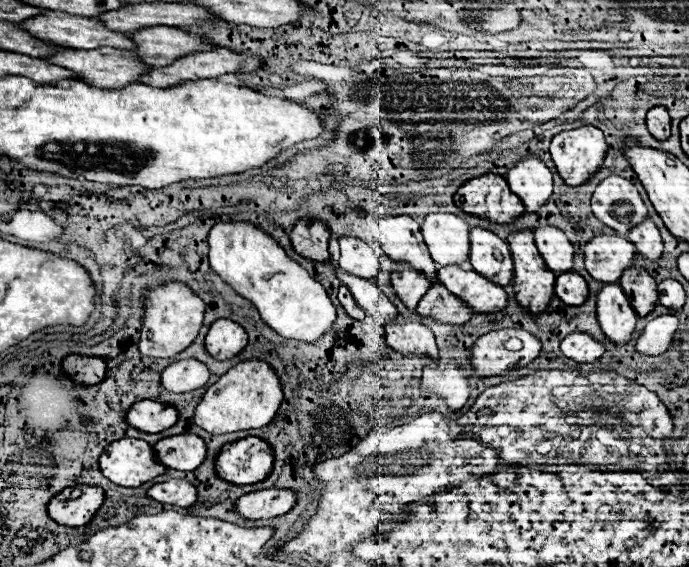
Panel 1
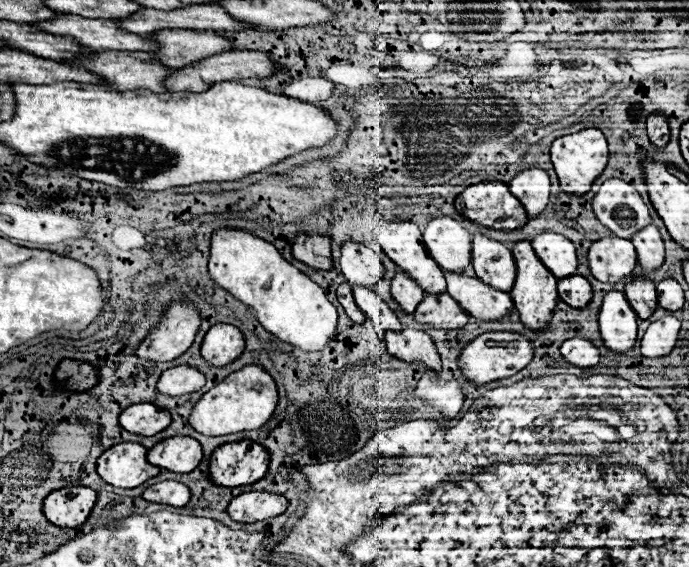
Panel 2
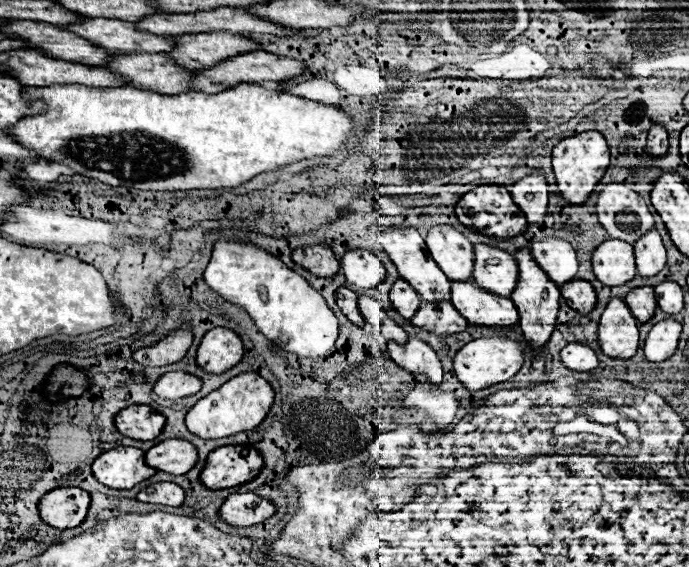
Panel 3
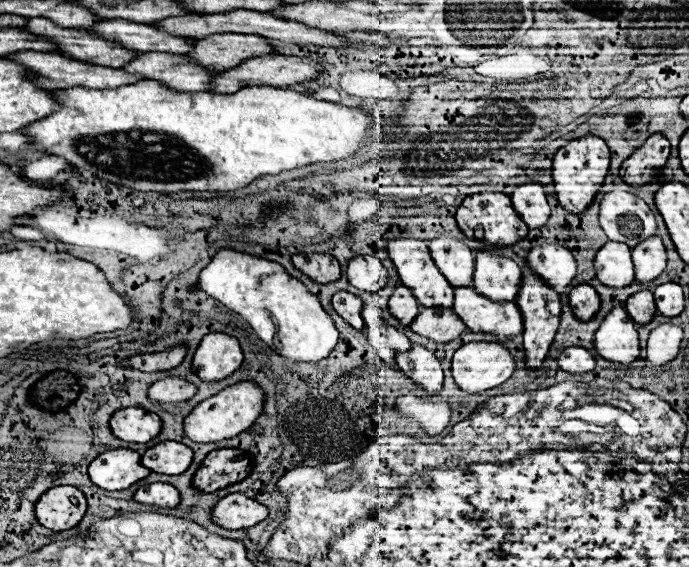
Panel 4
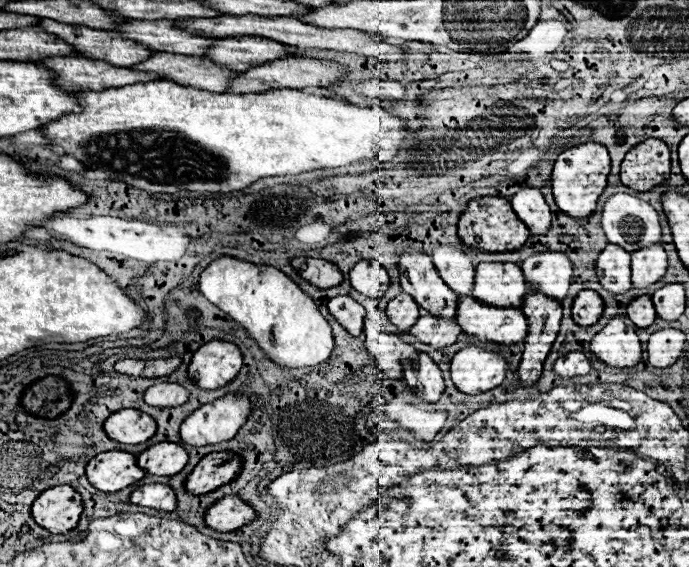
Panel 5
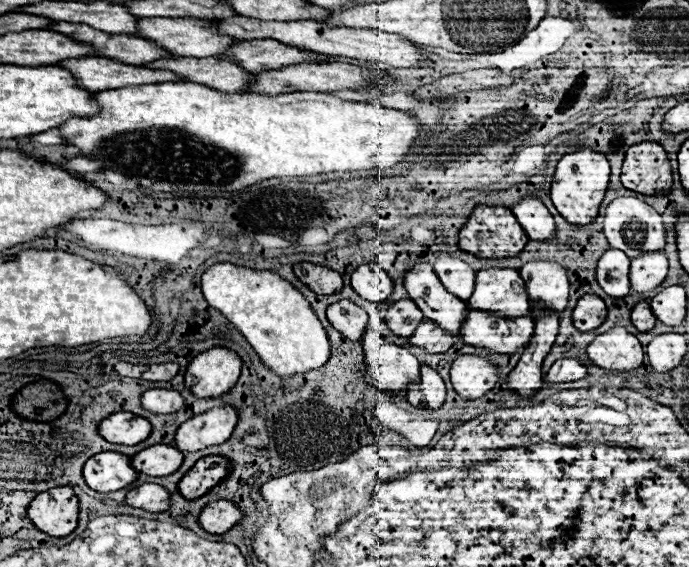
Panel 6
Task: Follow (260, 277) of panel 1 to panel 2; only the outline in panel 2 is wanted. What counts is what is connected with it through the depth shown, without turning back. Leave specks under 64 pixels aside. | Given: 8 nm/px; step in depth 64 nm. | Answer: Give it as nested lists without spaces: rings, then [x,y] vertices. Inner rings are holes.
[[[218,228],[210,240],[208,272],[212,280],[256,310],[258,322],[276,338],[302,350],[320,350],[336,332],[338,314],[326,292],[292,266],[278,248],[250,232]]]

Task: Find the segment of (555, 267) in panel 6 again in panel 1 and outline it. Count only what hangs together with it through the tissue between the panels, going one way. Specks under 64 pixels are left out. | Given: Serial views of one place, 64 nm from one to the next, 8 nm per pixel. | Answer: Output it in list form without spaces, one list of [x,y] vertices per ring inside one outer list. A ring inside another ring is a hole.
[[[540,226],[534,230],[534,240],[536,240],[536,246],[538,246],[540,254],[544,256],[548,268],[552,268],[552,272],[556,272],[556,276],[560,272],[572,270],[574,248],[572,248],[572,242],[566,238],[566,234],[560,228]]]

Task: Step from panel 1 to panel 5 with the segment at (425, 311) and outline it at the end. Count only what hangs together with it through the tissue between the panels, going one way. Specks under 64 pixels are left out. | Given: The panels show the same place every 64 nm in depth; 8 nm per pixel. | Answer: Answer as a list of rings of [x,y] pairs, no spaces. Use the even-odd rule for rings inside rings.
[[[424,314],[416,320],[416,324],[410,328],[410,334],[414,334],[420,342],[432,344],[434,348],[444,348],[456,342],[462,328],[456,324],[456,320],[444,320],[432,314]]]

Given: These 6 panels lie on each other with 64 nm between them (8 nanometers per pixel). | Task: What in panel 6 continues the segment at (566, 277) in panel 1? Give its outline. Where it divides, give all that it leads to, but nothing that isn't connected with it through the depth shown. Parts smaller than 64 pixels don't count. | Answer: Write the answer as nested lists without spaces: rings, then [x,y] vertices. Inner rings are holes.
[[[584,294],[574,308],[574,326],[580,330],[594,330],[604,322],[606,306],[596,294]]]

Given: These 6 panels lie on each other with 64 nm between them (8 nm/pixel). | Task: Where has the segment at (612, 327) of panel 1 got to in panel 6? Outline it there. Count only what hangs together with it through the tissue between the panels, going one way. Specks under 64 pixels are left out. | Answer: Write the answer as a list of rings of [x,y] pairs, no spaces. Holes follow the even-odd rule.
[[[616,326],[588,346],[588,358],[606,370],[636,370],[642,366],[642,344],[626,328]]]

